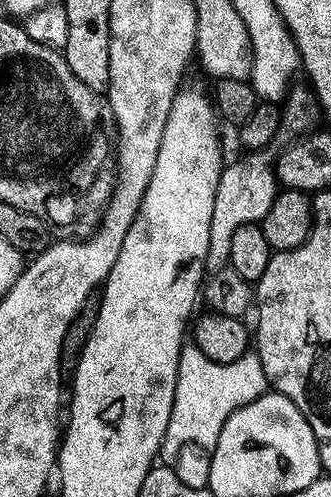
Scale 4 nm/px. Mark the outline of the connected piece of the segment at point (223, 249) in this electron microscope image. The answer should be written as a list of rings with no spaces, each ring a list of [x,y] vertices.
[[[245,156],[242,162],[233,162],[221,171],[221,179],[215,192],[215,208],[211,212],[211,244],[209,245],[208,265],[220,268],[229,261],[231,236],[235,228],[252,222],[260,223],[267,216],[271,204],[277,199],[279,183],[272,165],[269,166],[261,156]]]

